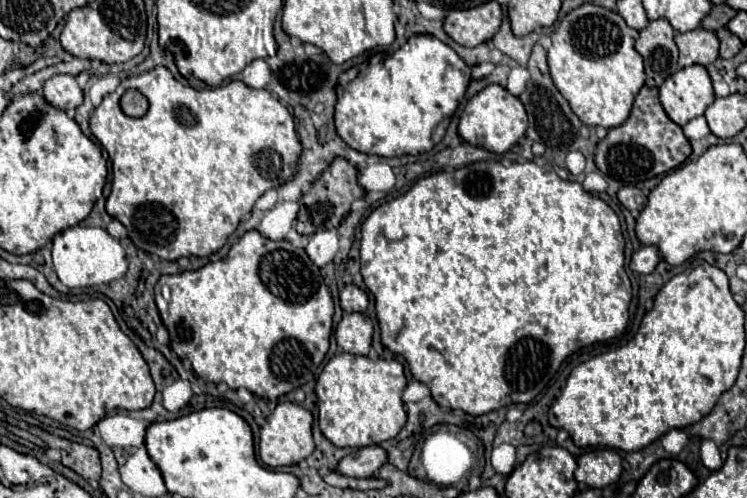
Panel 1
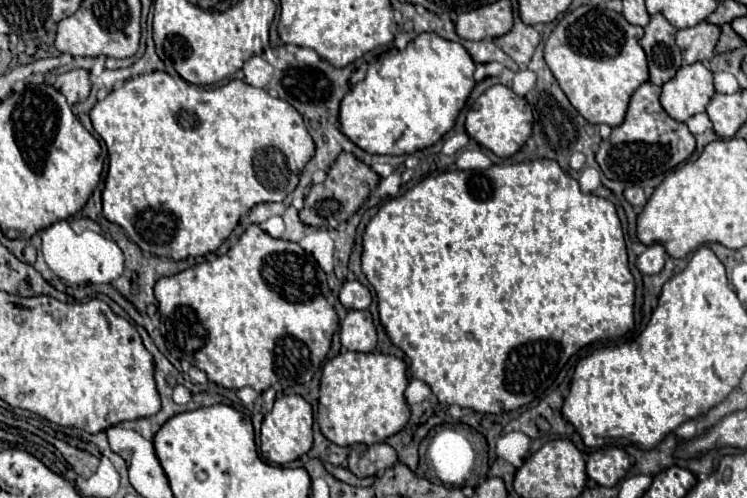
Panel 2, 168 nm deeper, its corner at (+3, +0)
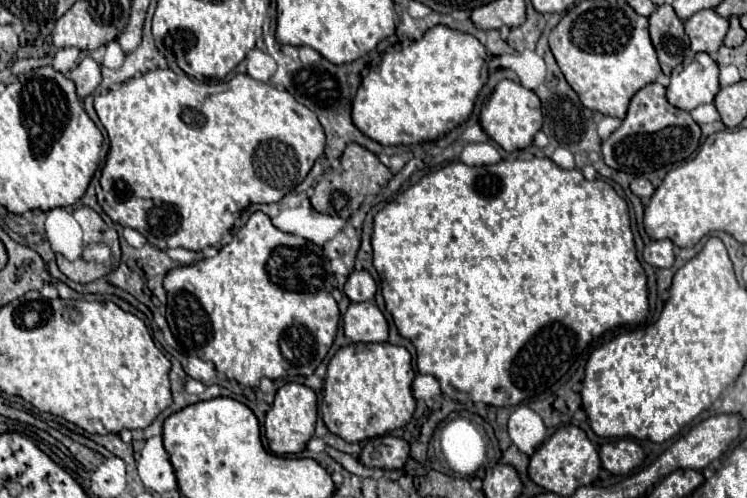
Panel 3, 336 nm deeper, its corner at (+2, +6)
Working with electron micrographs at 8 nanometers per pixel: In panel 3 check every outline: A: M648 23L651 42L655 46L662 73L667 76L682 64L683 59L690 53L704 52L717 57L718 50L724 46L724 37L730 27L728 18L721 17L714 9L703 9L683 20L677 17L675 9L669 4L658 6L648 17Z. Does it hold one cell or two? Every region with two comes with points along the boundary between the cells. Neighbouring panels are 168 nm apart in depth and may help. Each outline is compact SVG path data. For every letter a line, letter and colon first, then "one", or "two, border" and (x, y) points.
A: two, border (684, 20), (683, 28), (689, 39), (689, 49), (691, 52)

